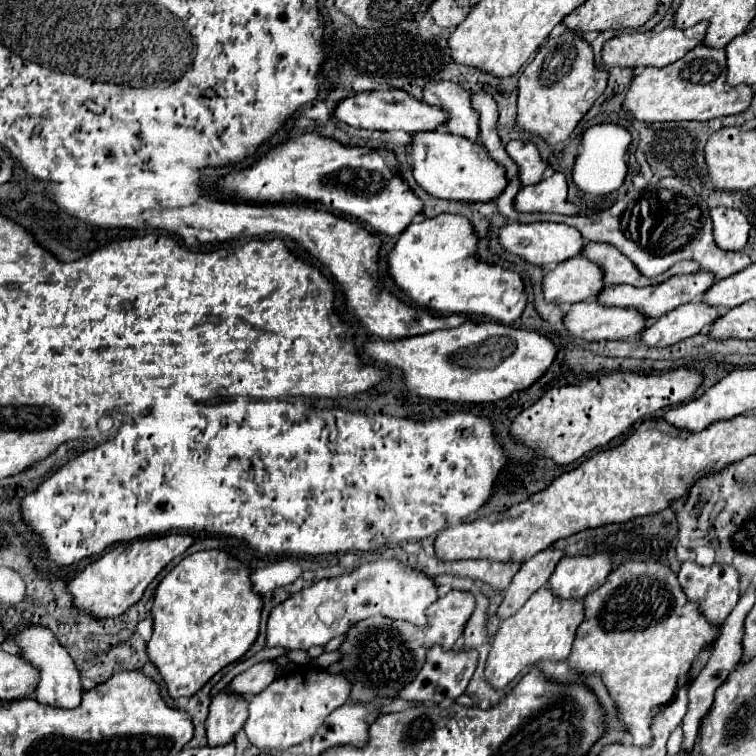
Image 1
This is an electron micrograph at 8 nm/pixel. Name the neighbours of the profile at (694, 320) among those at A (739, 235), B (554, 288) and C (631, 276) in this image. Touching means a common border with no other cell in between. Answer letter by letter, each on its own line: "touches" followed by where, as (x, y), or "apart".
A: apart
B: apart
C: apart

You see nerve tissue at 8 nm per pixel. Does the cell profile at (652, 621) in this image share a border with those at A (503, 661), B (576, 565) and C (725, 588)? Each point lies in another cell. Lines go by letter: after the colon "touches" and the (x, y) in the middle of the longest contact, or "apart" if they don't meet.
A: touches (576, 629)
B: touches (600, 585)
C: touches (694, 602)

